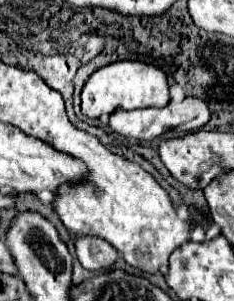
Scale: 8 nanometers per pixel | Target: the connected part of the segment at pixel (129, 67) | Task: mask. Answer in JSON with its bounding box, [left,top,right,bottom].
[81,61,169,119]

